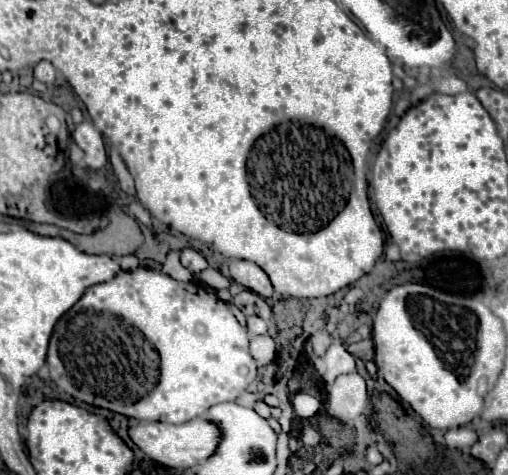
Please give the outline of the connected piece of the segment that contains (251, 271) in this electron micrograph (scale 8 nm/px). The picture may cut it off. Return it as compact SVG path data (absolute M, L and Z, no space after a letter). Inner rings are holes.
M231 260L229 274L243 288L247 288L247 290L251 290L251 292L255 292L255 294L259 294L263 298L273 296L271 280L257 264L253 264L249 260Z

